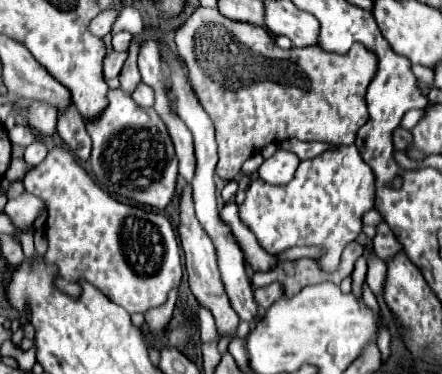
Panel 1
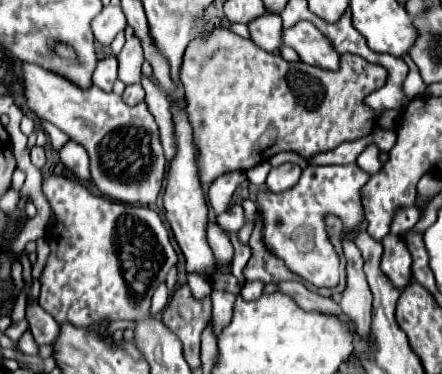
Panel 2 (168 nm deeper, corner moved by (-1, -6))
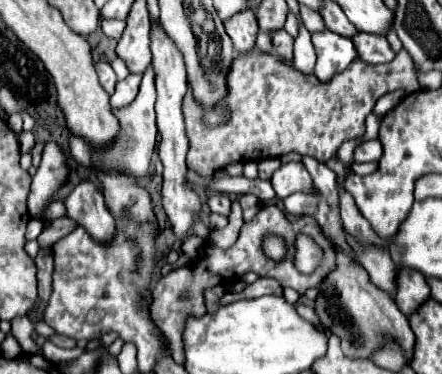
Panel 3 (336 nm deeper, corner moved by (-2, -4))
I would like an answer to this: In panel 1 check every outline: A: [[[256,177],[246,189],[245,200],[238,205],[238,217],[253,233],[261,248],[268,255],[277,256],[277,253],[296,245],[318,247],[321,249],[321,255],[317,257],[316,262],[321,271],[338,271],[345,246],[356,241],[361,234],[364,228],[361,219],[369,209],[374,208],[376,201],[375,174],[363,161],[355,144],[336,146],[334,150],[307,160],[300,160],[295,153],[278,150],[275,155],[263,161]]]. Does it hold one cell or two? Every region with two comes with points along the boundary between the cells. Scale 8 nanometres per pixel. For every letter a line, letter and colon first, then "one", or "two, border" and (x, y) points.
A: two, border (300, 160), (294, 175), (286, 183), (271, 184), (260, 177), (257, 178)

